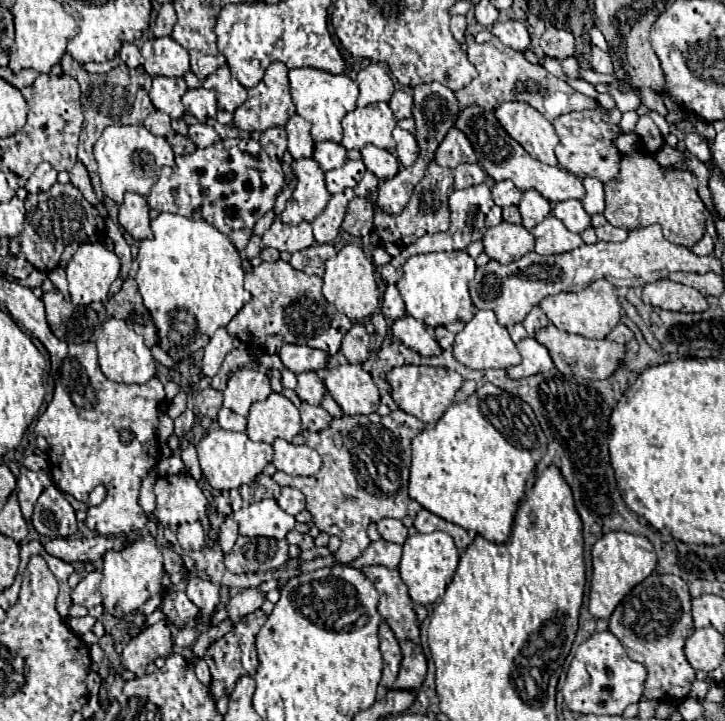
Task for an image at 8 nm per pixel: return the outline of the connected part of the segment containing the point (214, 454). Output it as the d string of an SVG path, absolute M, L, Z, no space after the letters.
M210 429L196 445L198 461L204 477L214 489L234 489L256 479L262 469L272 461L272 445L254 443L246 433L234 433L226 429Z

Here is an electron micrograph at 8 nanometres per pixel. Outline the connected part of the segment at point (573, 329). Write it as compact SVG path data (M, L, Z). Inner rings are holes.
M598 279L590 283L586 289L578 293L556 293L542 299L540 309L546 317L566 333L578 333L590 339L604 339L610 329L614 329L620 321L620 301L616 295L616 287L606 279Z

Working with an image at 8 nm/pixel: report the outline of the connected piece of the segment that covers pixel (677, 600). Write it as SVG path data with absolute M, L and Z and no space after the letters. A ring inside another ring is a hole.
M652 573L638 583L614 609L610 617L610 631L620 639L628 657L640 661L648 669L646 689L642 699L686 699L694 677L694 669L684 657L684 643L694 631L690 615L688 583L676 575Z

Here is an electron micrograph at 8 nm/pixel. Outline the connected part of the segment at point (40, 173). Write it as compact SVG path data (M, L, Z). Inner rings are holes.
M40 163L36 167L36 171L32 173L32 177L28 179L26 191L28 193L40 193L40 191L50 189L56 183L56 175L58 175L58 171L50 163Z

